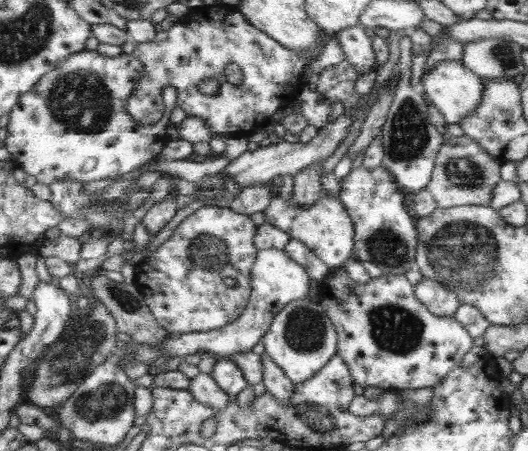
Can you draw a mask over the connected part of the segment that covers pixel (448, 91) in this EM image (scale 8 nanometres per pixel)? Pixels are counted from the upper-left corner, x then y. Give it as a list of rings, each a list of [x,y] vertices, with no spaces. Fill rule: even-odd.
[[[456,60],[440,61],[428,73],[425,71],[420,80],[428,101],[432,102],[438,108],[438,111],[442,113],[447,123],[460,123],[464,117],[468,117],[470,113],[474,113],[474,109],[482,101],[484,81],[483,77],[470,71],[462,61]]]

